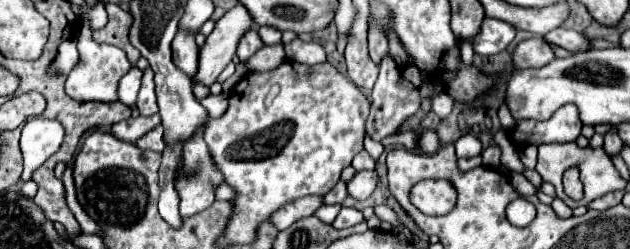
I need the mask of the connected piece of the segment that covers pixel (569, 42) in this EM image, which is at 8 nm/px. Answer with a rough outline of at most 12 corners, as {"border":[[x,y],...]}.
{"border":[[555,28],[545,40],[573,52],[591,50],[591,40],[575,30]]}

